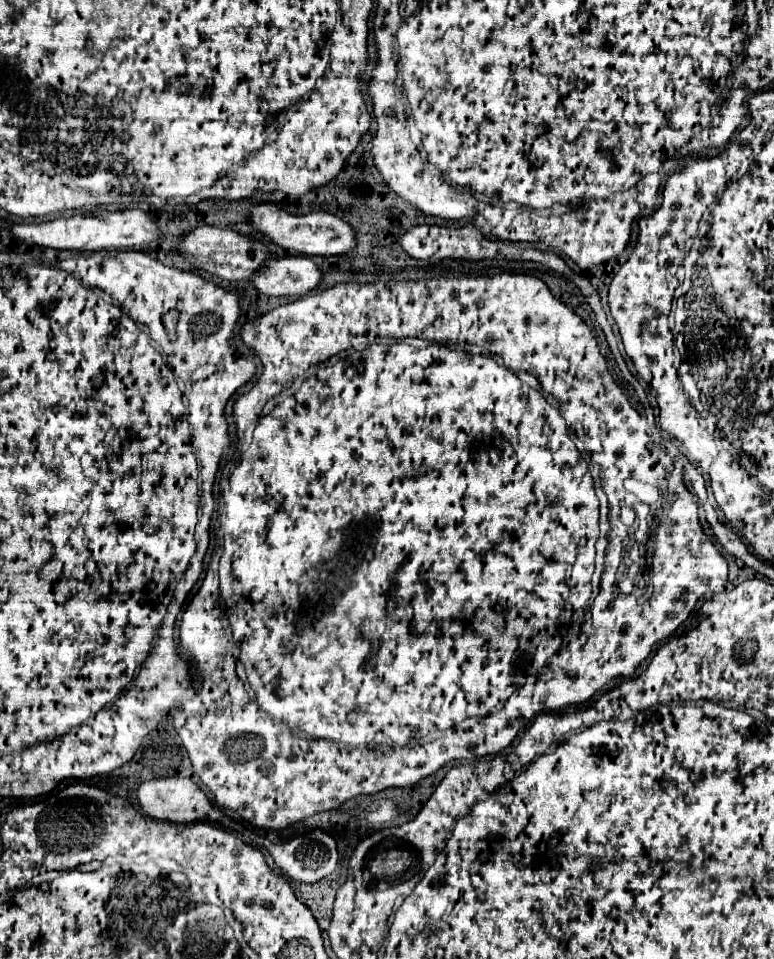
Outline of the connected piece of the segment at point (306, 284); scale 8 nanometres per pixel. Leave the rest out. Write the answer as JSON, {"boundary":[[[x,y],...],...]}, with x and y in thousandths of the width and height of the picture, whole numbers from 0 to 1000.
{"boundary":[[[353,269],[324,294],[345,309],[391,309],[412,298],[415,282],[402,269]]]}

